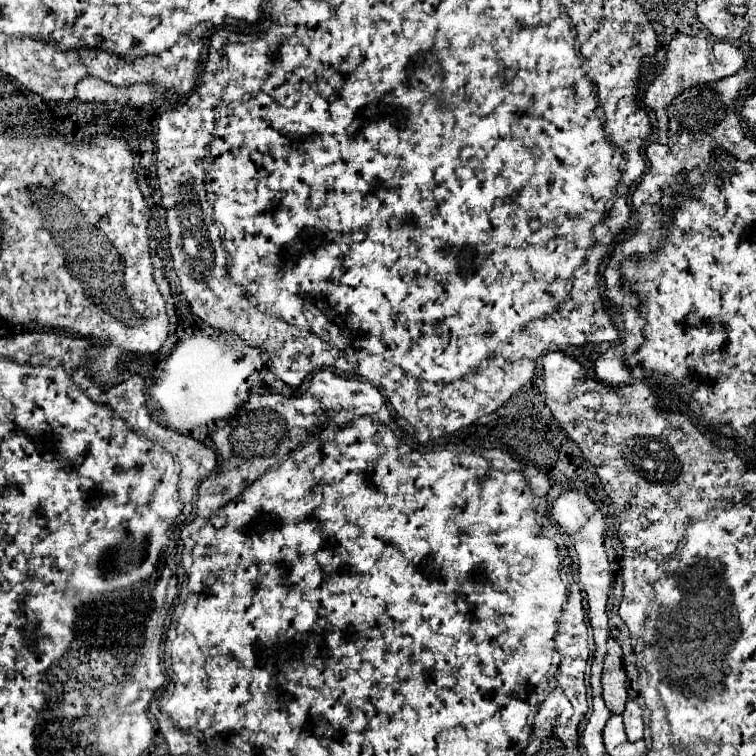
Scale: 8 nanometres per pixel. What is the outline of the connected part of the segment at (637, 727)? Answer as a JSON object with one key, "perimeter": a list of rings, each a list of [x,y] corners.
{"perimeter":[[[628,700],[628,702],[626,702],[626,710],[624,710],[622,718],[624,718],[624,730],[626,730],[626,734],[628,734],[628,740],[630,740],[630,742],[642,740],[642,734],[644,734],[642,708],[638,706],[636,700]]]}

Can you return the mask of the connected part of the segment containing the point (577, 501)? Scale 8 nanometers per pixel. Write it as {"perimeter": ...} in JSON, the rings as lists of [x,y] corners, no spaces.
{"perimeter":[[[566,490],[560,494],[552,508],[554,520],[562,526],[562,530],[576,538],[584,522],[596,512],[596,504],[580,490]]]}

